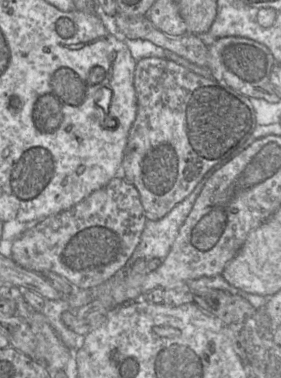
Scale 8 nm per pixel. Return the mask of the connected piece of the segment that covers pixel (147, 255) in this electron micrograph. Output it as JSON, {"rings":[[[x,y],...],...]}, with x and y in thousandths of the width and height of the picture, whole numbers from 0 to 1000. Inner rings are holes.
{"rings":[[[811,421],[790,423],[758,439],[694,492],[687,505],[626,540],[584,574],[562,582],[523,579],[498,640],[463,680],[452,704],[434,709],[438,717],[456,714],[488,685],[580,685],[594,677],[641,601],[676,563],[733,479],[808,426]]]}

